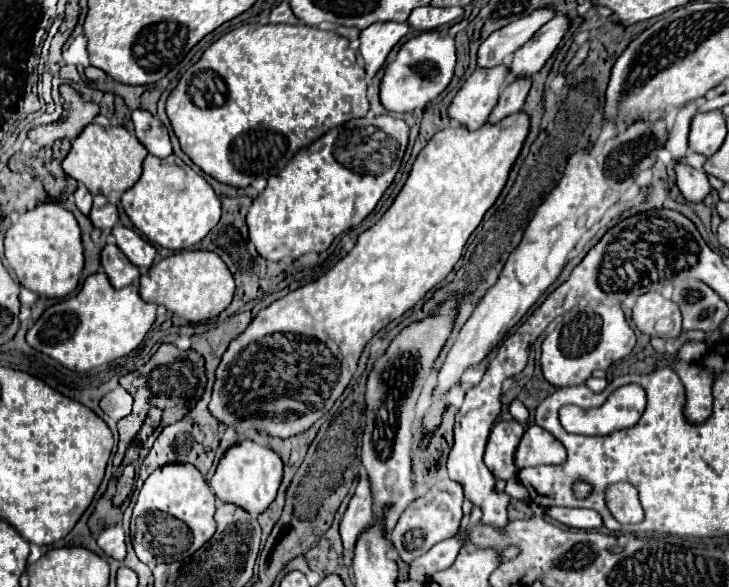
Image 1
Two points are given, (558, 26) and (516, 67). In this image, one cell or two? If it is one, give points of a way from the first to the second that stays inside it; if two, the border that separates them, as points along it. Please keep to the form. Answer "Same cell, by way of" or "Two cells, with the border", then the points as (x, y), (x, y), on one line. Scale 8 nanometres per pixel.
Same cell, by way of (528, 59)

